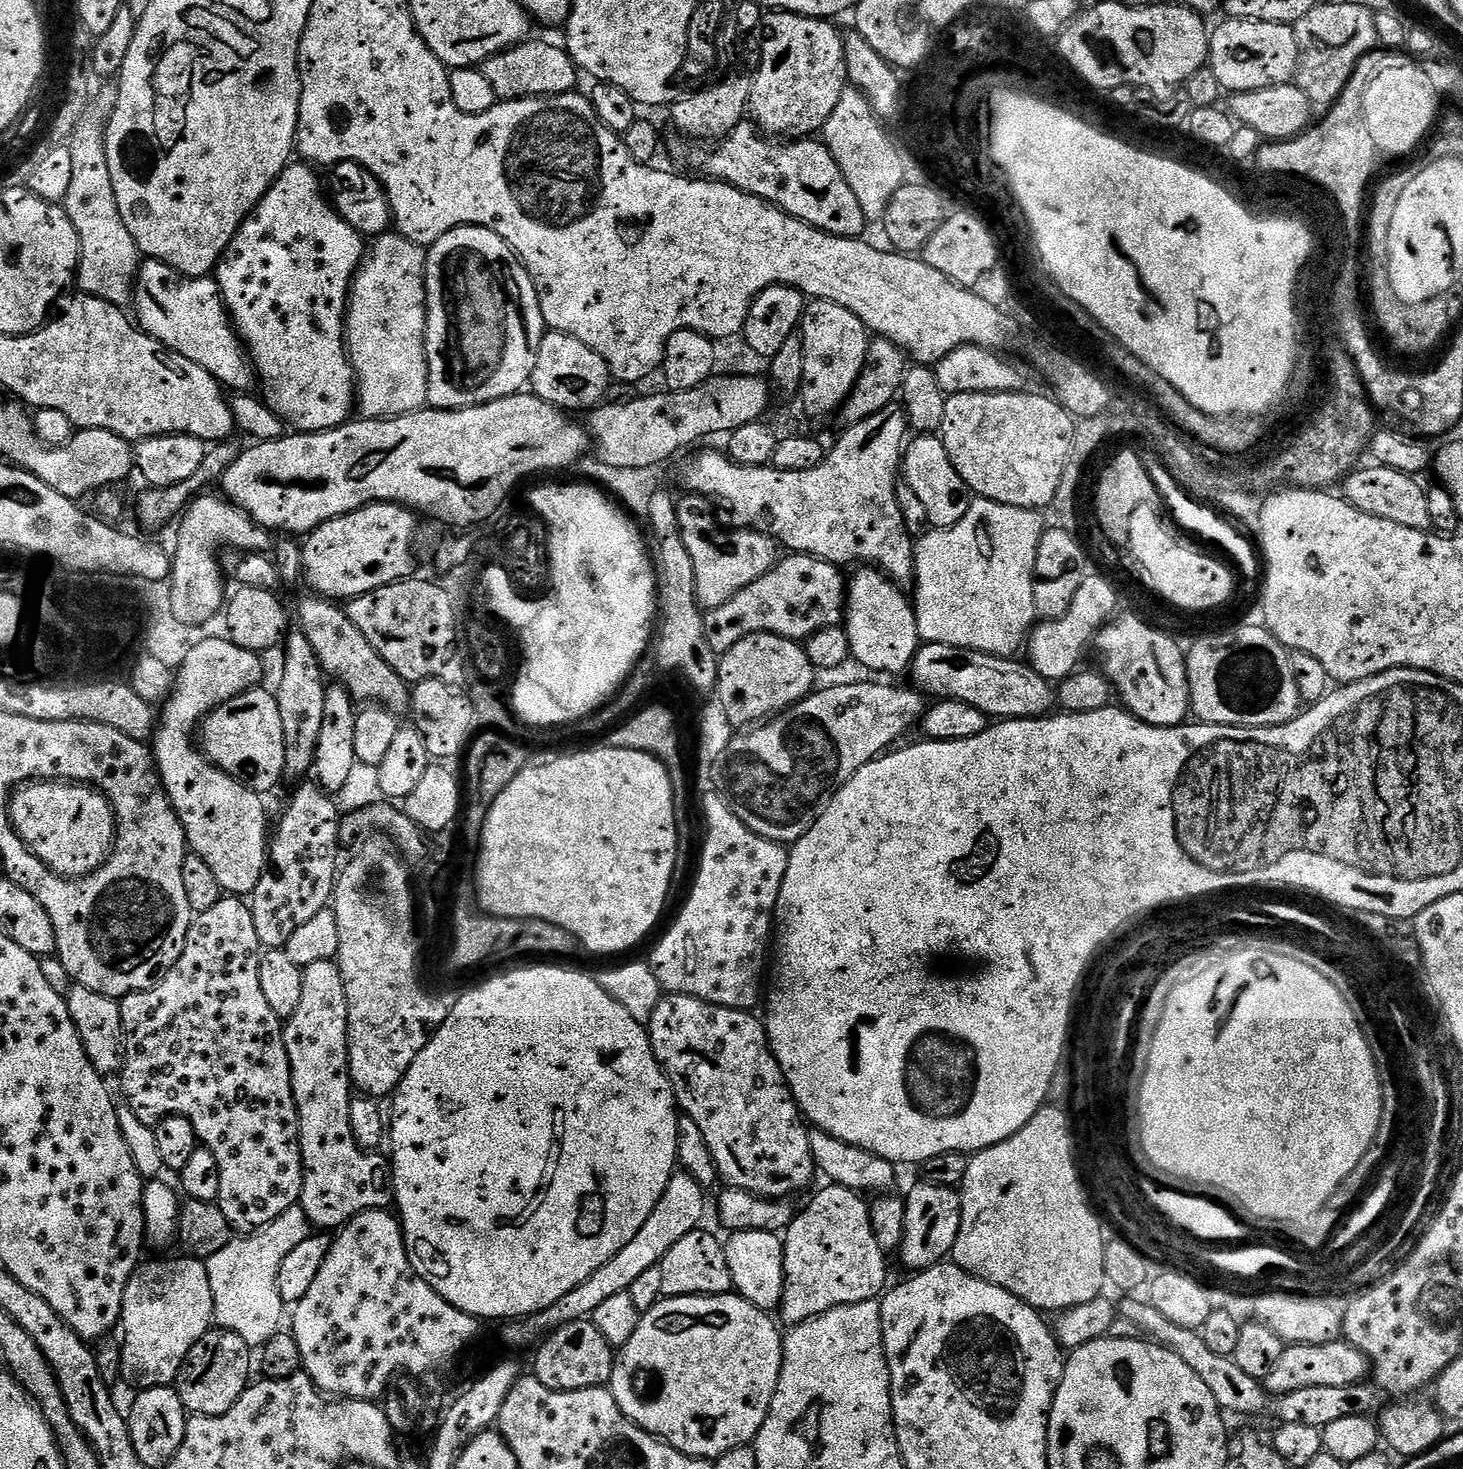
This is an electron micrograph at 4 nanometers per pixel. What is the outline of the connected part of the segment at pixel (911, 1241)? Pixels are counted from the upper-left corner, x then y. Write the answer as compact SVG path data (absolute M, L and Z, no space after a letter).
M917 1183L917 1188L912 1188L906 1195L904 1206L904 1237L898 1249L898 1257L911 1270L933 1268L936 1264L947 1261L952 1255L952 1247L958 1238L960 1229L960 1193L956 1188L934 1186L933 1184Z

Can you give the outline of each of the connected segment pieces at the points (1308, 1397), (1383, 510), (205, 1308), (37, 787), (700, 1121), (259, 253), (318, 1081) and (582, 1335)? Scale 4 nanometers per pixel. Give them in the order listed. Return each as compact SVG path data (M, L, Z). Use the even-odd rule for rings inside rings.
M1124 1298L1119 1301L1118 1312L1136 1328L1141 1328L1145 1337L1151 1338L1155 1343L1168 1348L1175 1356L1180 1356L1206 1386L1210 1386L1210 1394L1214 1394L1214 1402L1218 1402L1221 1412L1236 1416L1264 1416L1269 1412L1280 1424L1293 1424L1302 1422L1302 1426L1314 1426L1323 1430L1330 1426L1330 1422L1339 1422L1342 1418L1371 1417L1379 1413L1382 1408L1381 1393L1371 1383L1361 1382L1350 1386L1302 1386L1302 1390L1290 1390L1273 1394L1264 1387L1261 1381L1250 1378L1238 1367L1232 1357L1214 1354L1214 1350L1206 1347L1202 1342L1199 1331L1194 1328L1183 1328L1170 1318L1163 1316L1147 1299Z
M1382 464L1372 468L1357 467L1348 473L1342 481L1343 499L1353 504L1360 512L1374 518L1386 518L1386 522L1398 522L1398 526L1410 526L1410 530L1429 531L1432 528L1430 509L1426 506L1428 493L1425 485L1420 485L1415 475L1402 470L1388 468Z
M177 1256L170 1260L145 1261L133 1272L123 1294L123 1306L120 1309L120 1331L124 1334L121 1341L121 1377L134 1385L134 1388L169 1387L175 1383L181 1364L190 1350L211 1331L215 1308L213 1292L207 1265L197 1257Z
M29 782L20 785L12 794L12 801L8 803L10 818L12 819L12 829L19 834L22 842L39 860L46 865L51 872L56 872L60 876L69 878L83 878L89 872L95 872L105 860L108 859L113 844L116 842L116 815L112 813L112 805L108 803L108 797L103 792L97 792L95 787L85 786L75 782Z
M668 994L658 1002L654 1014L646 1021L646 1027L656 1060L660 1063L661 1070L667 1074L668 1081L672 1083L679 1111L683 1115L689 1116L697 1124L698 1130L702 1130L702 1138L706 1138L706 1146L710 1146L710 1154L714 1154L717 1177L721 1181L725 1180L723 1183L727 1187L741 1188L755 1196L766 1196L769 1200L792 1198L795 1197L795 1192L802 1191L811 1182L812 1176L817 1175L816 1164L810 1154L808 1128L802 1119L800 1105L793 1100L792 1092L788 1089L788 1083L784 1077L784 1071L780 1069L780 1064L772 1052L772 1045L768 1042L767 1027L762 1023L761 1017L759 1020L758 1017L752 1015L756 1014L742 1008L714 1006L710 1002L702 1002L698 998Z
M292 162L284 169L284 173L270 186L270 190L258 202L258 206L240 223L240 229L234 234L230 246L222 254L216 264L214 279L220 287L220 296L224 299L224 306L232 318L232 327L236 329L241 344L246 349L246 355L254 365L254 371L259 383L264 384L268 391L266 403L271 412L275 412L289 429L301 432L329 432L331 428L339 428L347 424L357 407L356 372L352 369L352 361L348 358L346 343L346 317L348 315L348 298L352 290L352 282L360 271L361 264L366 259L366 240L359 232L350 226L336 212L333 201L324 197L320 189L320 180L316 177L317 169L307 162Z
M335 960L314 962L304 969L302 999L298 1010L284 1024L286 1054L290 1058L294 1102L300 1119L300 1153L304 1167L304 1181L299 1208L304 1211L309 1225L316 1228L339 1230L358 1214L384 1210L393 1203L390 1187L390 1164L376 1150L360 1148L350 1126L350 1106L354 1099L354 1085L348 1065L348 1003L346 986L342 983L340 966Z
M591 1319L575 1320L555 1332L547 1333L539 1341L536 1350L536 1361L530 1368L531 1375L550 1390L573 1392L611 1385L617 1353L610 1346L610 1342L602 1338L602 1330L598 1330L598 1326L594 1326Z

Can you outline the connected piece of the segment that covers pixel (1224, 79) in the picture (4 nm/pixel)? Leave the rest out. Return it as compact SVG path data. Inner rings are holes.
M1225 19L1225 24L1210 32L1210 67L1218 74L1218 82L1229 93L1262 90L1268 86L1289 83L1300 63L1296 33L1287 24L1261 20Z

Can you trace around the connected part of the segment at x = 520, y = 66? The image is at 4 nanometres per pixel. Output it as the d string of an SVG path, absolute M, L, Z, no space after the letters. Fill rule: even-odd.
M529 38L499 52L482 65L490 86L494 86L497 101L524 100L528 96L557 96L577 87L578 69L567 47L551 44L548 40Z

